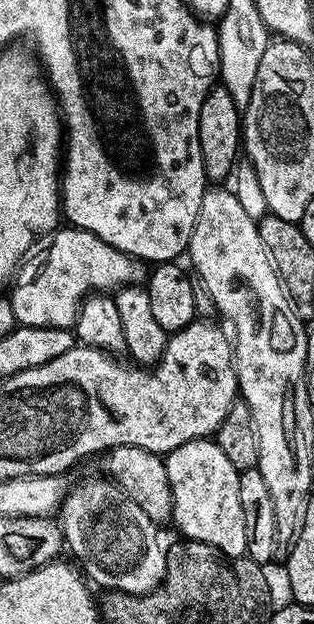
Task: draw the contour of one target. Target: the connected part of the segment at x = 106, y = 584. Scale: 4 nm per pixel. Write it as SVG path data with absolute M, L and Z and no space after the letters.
M102 476L102 478L85 478L82 482L77 482L68 487L65 495L64 502L61 503L61 509L59 511L59 525L61 527L61 536L64 545L78 558L76 561L79 563L80 569L87 575L88 581L92 583L94 587L101 586L105 590L121 590L124 594L139 595L149 594L156 588L159 583L163 580L165 575L165 552L166 547L161 546L161 538L157 535L159 530L158 523L151 520L151 516L147 516L147 512L143 512L143 508L139 508L139 504L135 504L135 500L131 500L119 487L117 483L110 480L108 477Z

